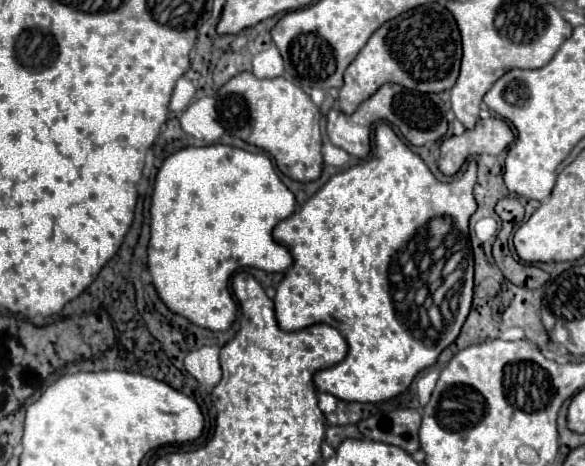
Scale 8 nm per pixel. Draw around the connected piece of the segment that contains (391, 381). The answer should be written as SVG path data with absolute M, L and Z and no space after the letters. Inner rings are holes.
M380 123L376 131L376 153L372 159L334 175L298 213L274 227L274 239L282 241L294 257L294 265L286 271L274 297L278 325L284 331L300 331L312 323L326 323L338 329L348 341L348 355L338 365L318 371L314 375L314 385L318 391L330 393L336 399L360 403L388 401L404 393L422 369L436 363L438 355L460 335L472 307L474 287L474 255L468 219L476 211L476 161L470 161L460 177L444 183L438 181L428 165L398 139L388 123ZM434 261L442 261L442 267L444 263L456 263L456 267L450 275L440 277L442 283L448 277L454 285L450 285L446 293L450 299L444 303L448 309L444 331L432 341L430 335L416 335L416 325L410 323L414 309L410 275L428 275Z

